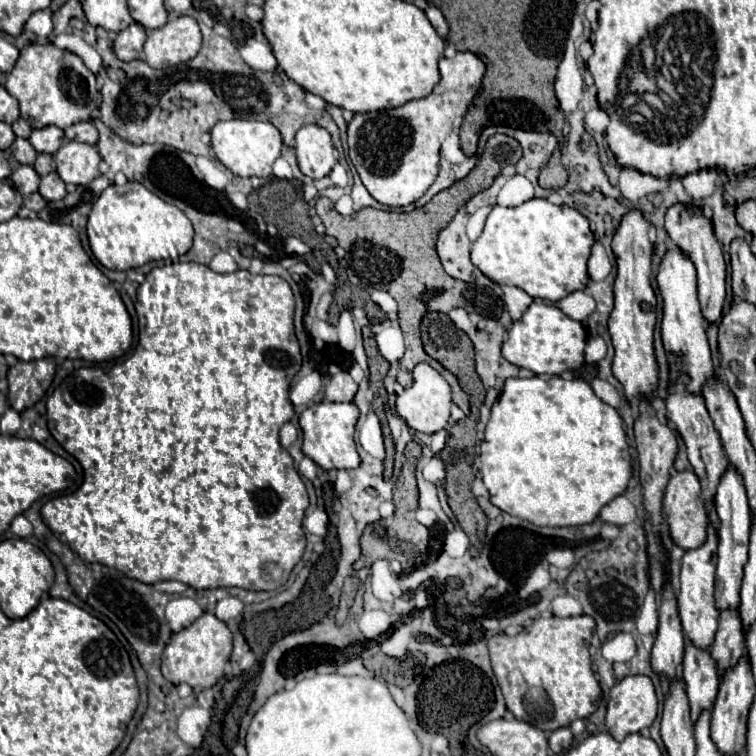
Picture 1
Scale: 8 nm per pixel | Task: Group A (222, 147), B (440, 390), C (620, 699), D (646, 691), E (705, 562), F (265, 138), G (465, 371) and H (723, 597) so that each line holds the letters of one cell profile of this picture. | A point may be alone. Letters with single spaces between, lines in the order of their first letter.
A F
B
C D
E
G
H

